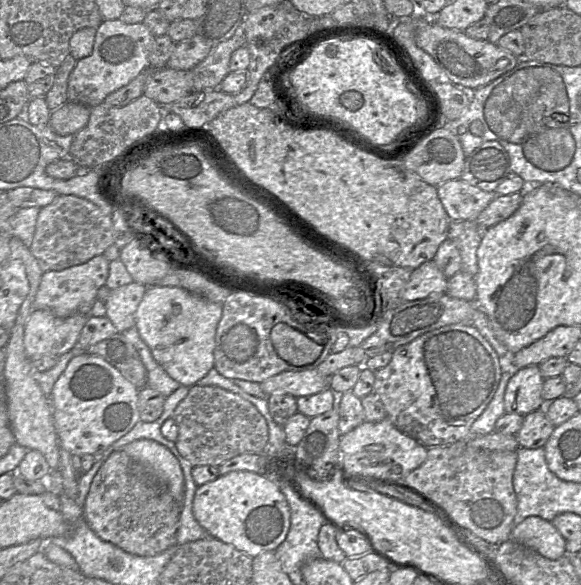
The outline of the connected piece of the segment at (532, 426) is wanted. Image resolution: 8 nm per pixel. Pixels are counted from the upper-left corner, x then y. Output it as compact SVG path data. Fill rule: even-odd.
M540 408L524 416L516 438L520 447L536 449L545 446L554 429L545 409Z

